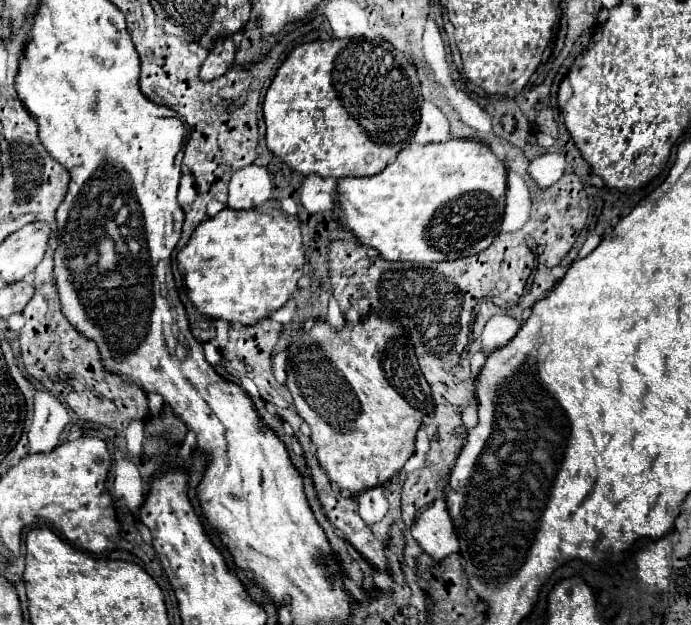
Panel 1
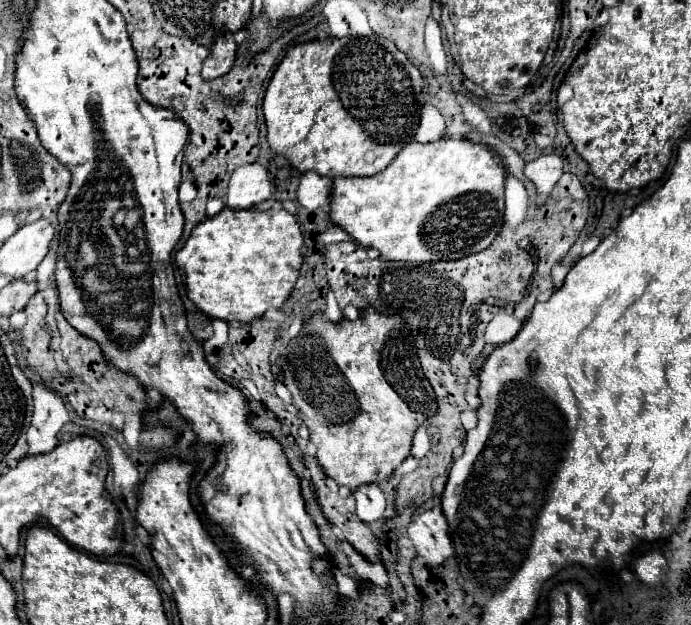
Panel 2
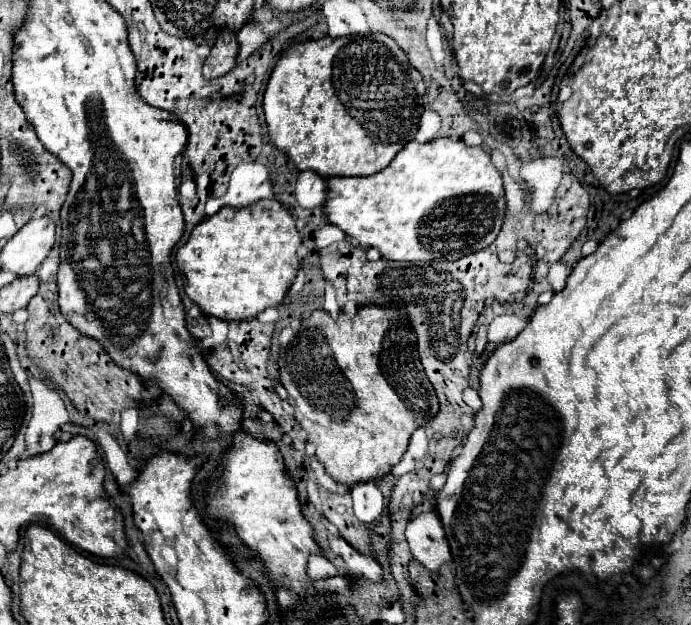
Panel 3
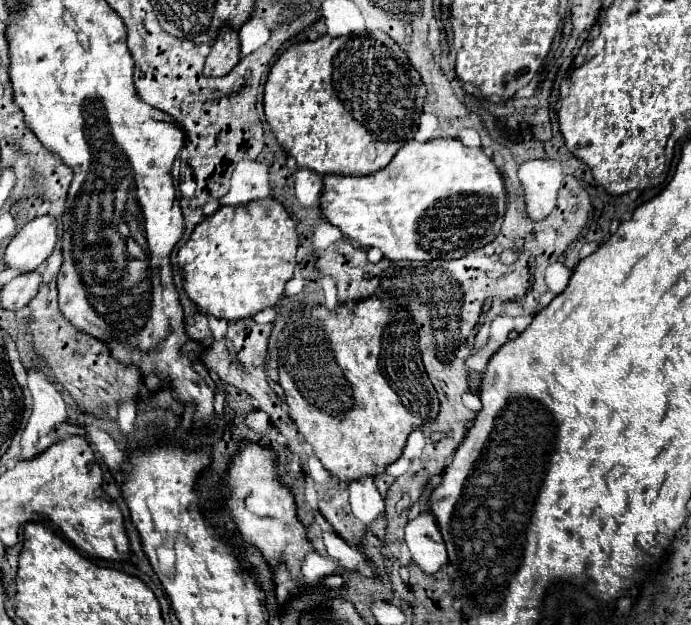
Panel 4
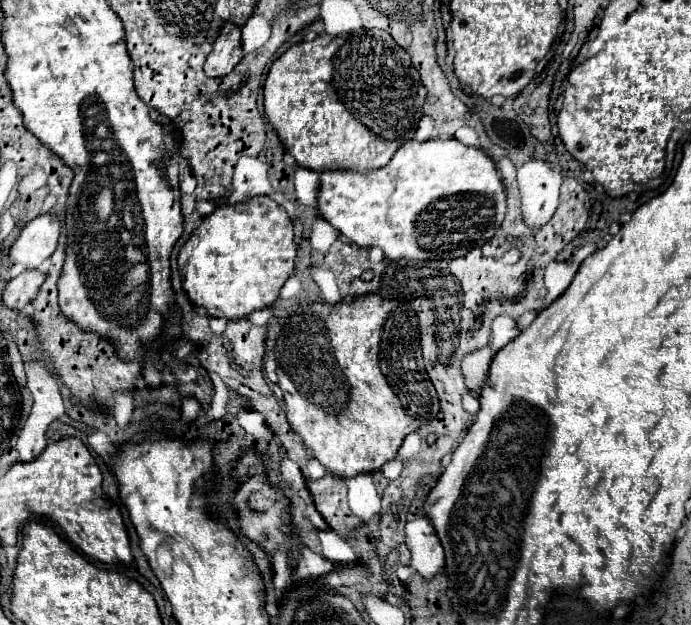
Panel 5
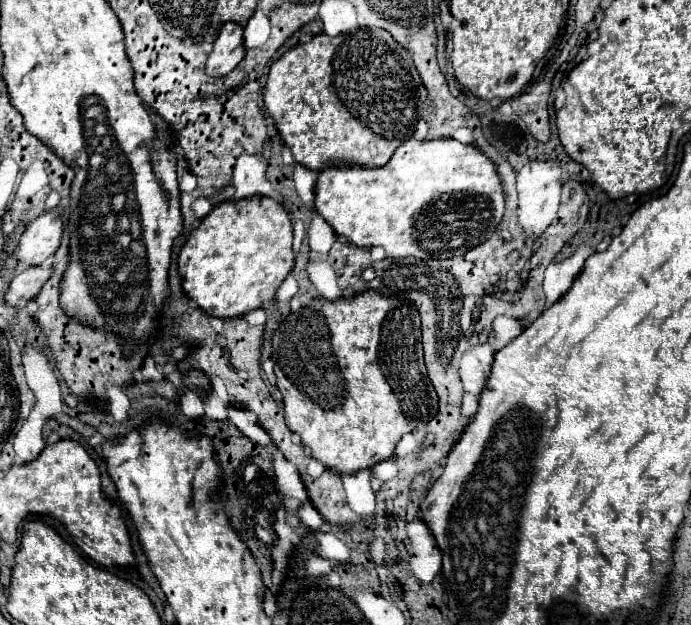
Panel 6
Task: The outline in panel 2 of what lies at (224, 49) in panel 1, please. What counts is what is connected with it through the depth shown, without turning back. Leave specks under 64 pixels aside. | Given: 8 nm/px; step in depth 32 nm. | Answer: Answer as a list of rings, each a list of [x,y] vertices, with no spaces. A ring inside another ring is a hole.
[[[222,32],[216,38],[216,44],[212,46],[208,58],[204,60],[204,68],[202,68],[202,76],[204,80],[214,80],[224,76],[226,72],[230,72],[230,68],[234,66],[236,60],[236,42],[234,42],[234,34],[232,32]]]

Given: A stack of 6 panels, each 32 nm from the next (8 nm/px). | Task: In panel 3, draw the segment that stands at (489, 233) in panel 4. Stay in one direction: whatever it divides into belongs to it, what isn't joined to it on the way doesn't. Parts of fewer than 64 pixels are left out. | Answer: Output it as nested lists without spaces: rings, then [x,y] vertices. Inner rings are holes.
[[[436,138],[432,142],[408,142],[396,158],[380,172],[364,178],[328,178],[328,192],[324,212],[328,222],[338,226],[346,236],[356,240],[362,248],[378,248],[384,260],[458,260],[466,254],[490,246],[504,222],[506,198],[502,174],[490,160],[490,154],[478,146],[466,146],[462,140]]]

